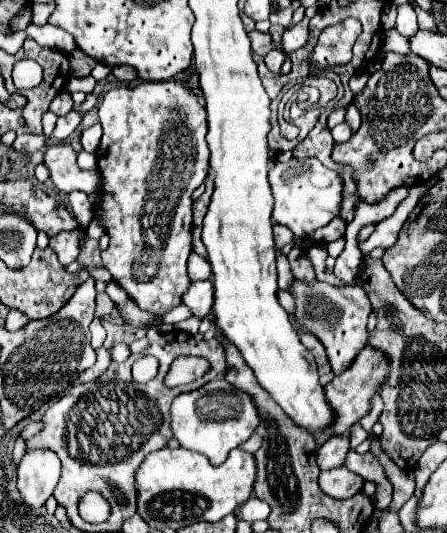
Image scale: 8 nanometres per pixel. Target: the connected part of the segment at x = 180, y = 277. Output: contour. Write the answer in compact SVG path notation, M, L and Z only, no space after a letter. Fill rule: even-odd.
M145 81L137 87L117 87L107 91L99 105L99 119L103 125L103 137L97 149L97 167L103 177L103 203L95 213L101 217L103 227L111 237L109 247L101 253L103 265L113 275L113 281L117 281L141 309L165 315L183 303L183 293L191 285L187 275L187 257L193 251L191 193L209 173L209 147L205 141L207 115L203 103L187 93L187 87L181 81ZM187 131L191 131L191 135L181 135L177 143L169 145L173 133L179 137L179 133Z

